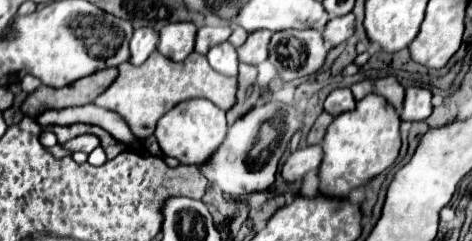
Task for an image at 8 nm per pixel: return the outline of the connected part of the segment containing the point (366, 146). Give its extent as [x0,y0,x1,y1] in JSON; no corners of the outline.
[318,95,400,199]

